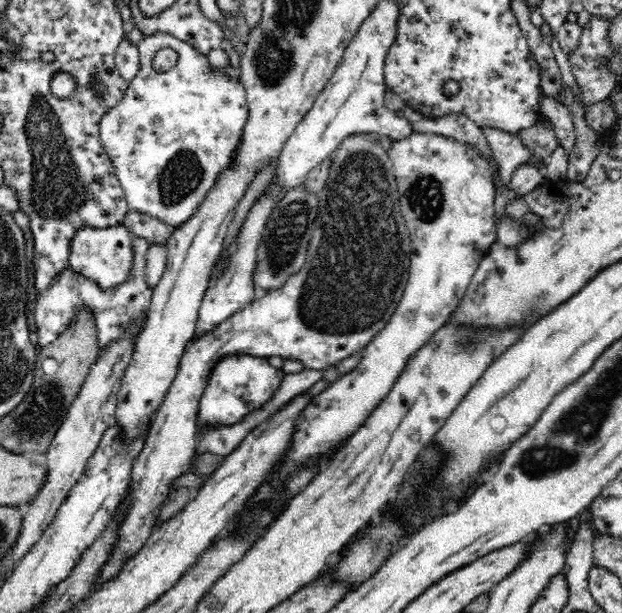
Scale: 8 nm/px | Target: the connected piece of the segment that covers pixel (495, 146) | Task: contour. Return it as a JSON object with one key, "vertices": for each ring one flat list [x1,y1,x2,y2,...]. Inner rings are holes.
{"vertices":[[484,127,483,134,491,146,492,158,497,164,500,184,509,186,512,173,530,160,531,150,516,134,494,127]]}

